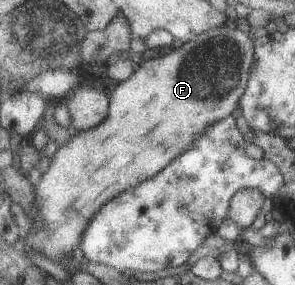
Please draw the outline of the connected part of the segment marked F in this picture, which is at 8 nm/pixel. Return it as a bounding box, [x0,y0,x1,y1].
[27,26,257,263]

